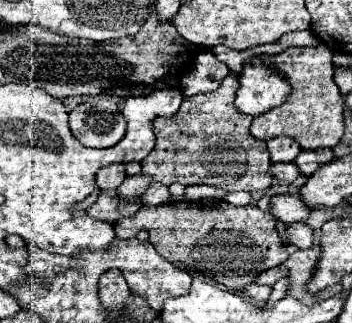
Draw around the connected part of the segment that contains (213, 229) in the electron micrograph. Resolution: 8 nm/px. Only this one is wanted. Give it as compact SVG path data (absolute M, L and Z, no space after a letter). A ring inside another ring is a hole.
M210 200L140 207L134 217L118 219L114 229L120 239L136 237L138 231L146 229L154 249L170 263L184 263L230 291L244 289L244 295L258 303L268 301L272 285L288 275L288 269L280 265L288 259L288 251L278 237L276 219L252 205L234 207L224 200Z

